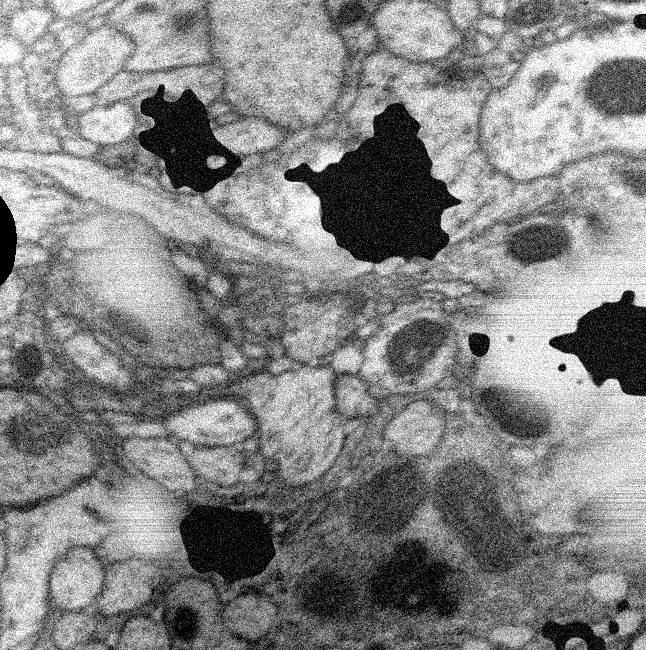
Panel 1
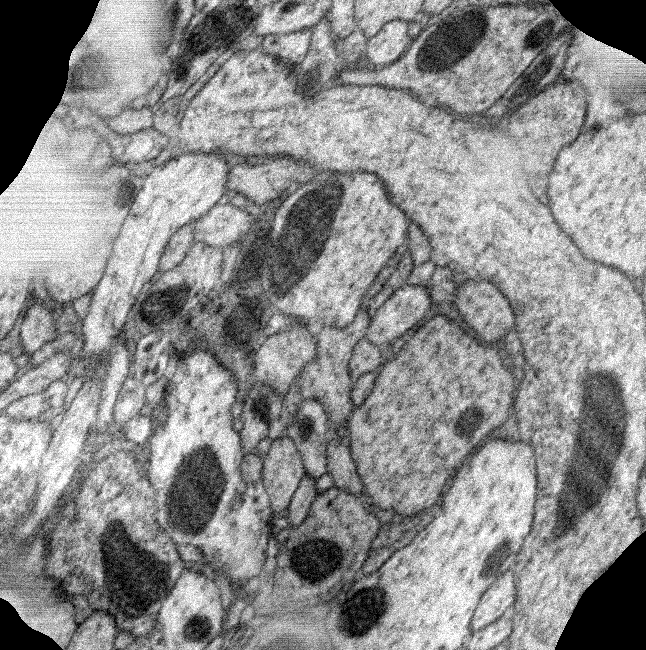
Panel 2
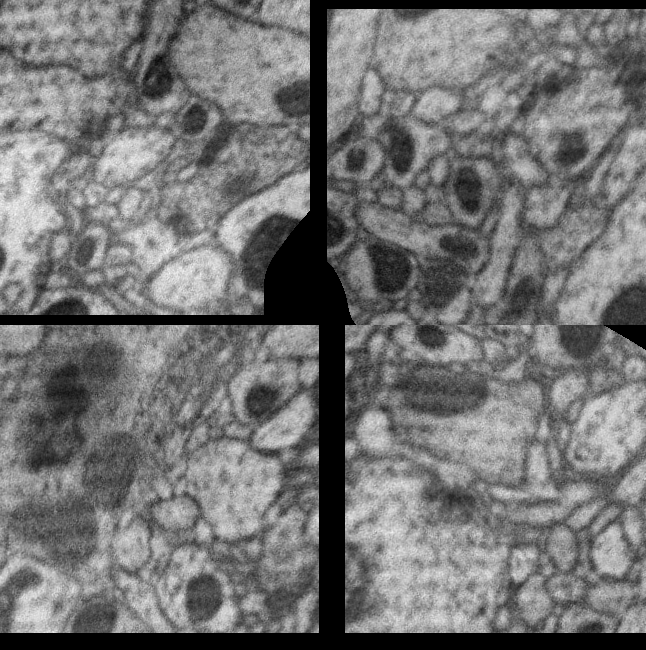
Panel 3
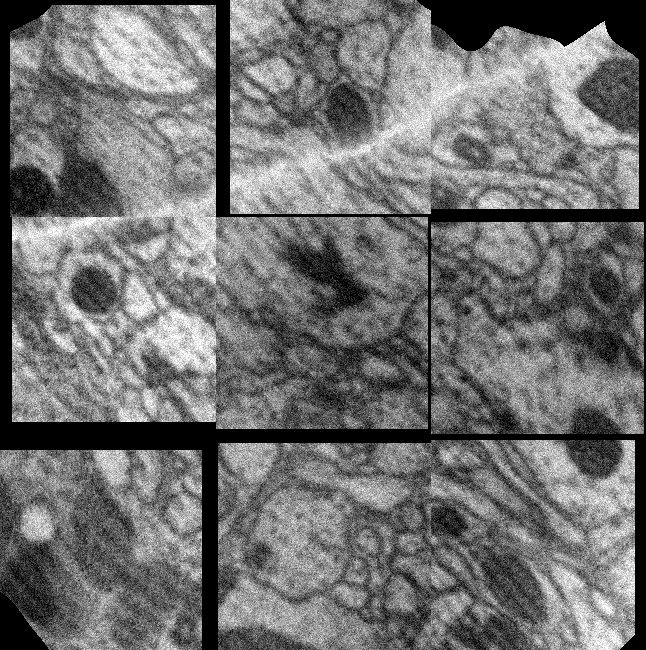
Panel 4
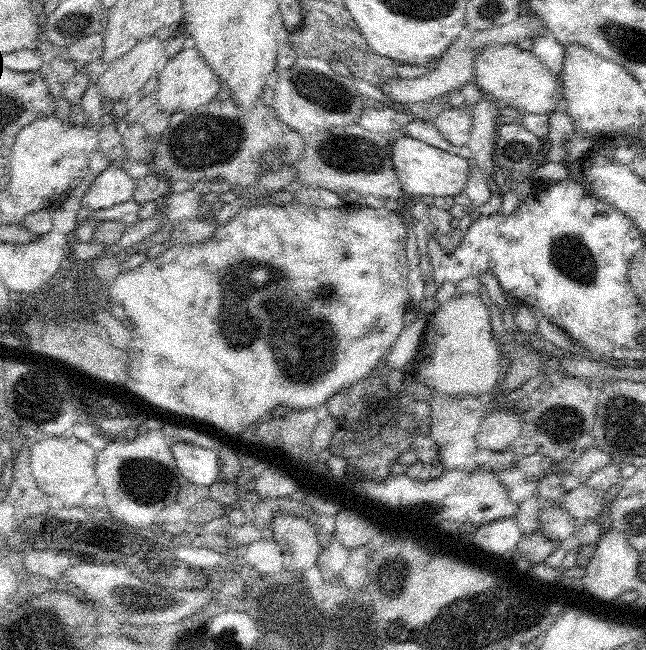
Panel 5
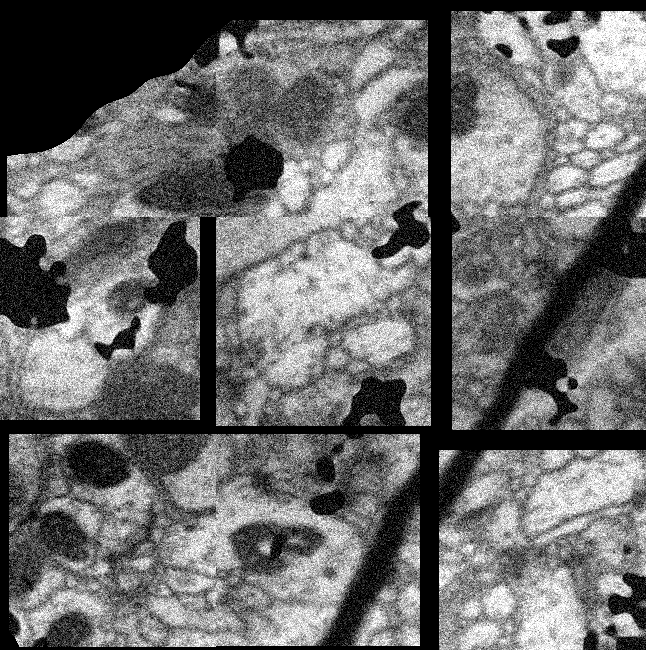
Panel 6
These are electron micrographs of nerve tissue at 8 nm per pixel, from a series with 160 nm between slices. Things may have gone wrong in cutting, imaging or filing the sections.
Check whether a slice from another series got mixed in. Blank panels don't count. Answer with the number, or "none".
2

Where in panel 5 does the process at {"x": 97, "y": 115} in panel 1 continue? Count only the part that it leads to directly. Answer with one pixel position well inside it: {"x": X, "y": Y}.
{"x": 109, "y": 189}

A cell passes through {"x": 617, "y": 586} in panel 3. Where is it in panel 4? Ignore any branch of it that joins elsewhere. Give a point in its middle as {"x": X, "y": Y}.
{"x": 322, "y": 57}

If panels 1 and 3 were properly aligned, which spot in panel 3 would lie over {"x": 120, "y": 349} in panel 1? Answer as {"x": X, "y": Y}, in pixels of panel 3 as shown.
{"x": 444, "y": 369}

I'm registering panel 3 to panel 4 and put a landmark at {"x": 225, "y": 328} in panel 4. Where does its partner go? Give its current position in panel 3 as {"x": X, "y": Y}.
{"x": 278, "y": 557}

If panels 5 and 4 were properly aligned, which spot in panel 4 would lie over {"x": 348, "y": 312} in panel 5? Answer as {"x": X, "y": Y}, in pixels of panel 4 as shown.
{"x": 367, "y": 311}

